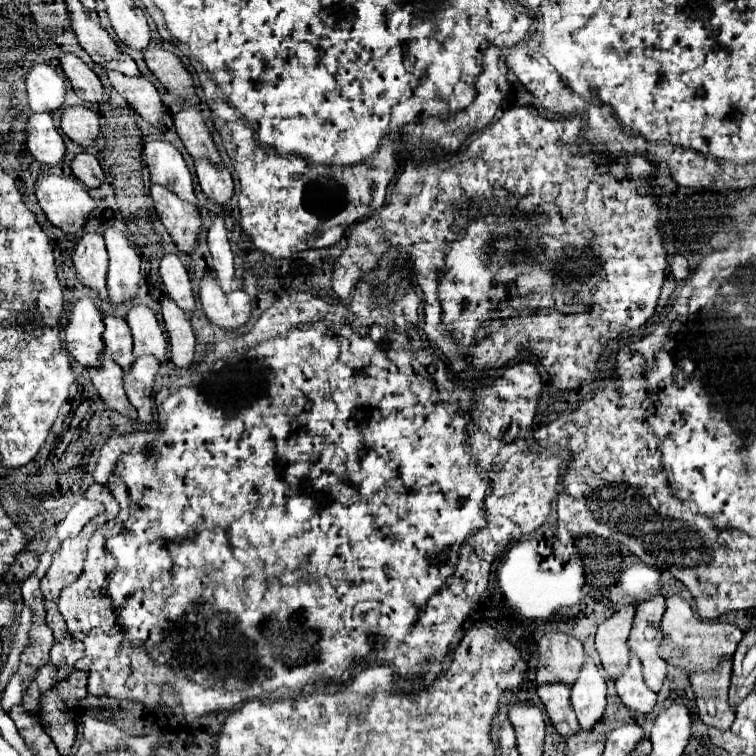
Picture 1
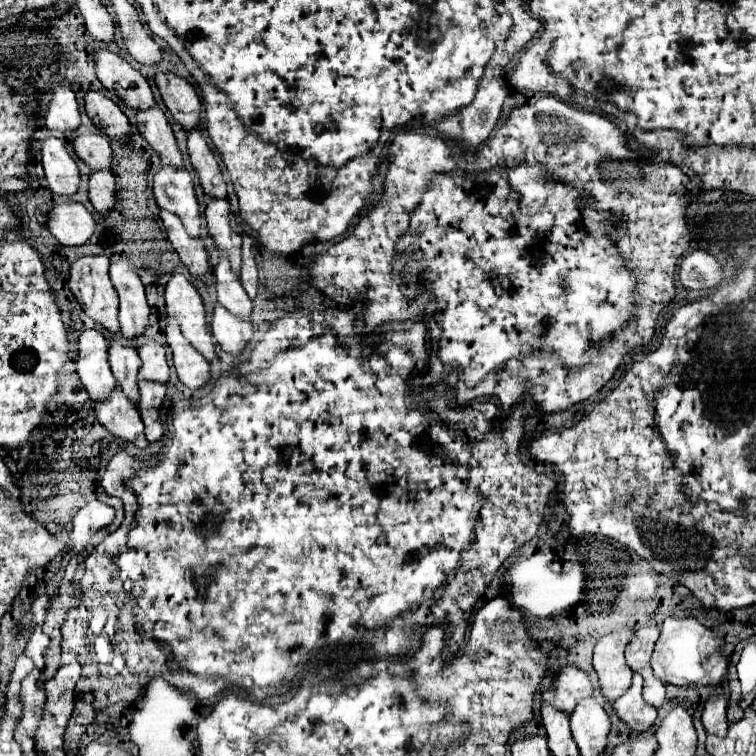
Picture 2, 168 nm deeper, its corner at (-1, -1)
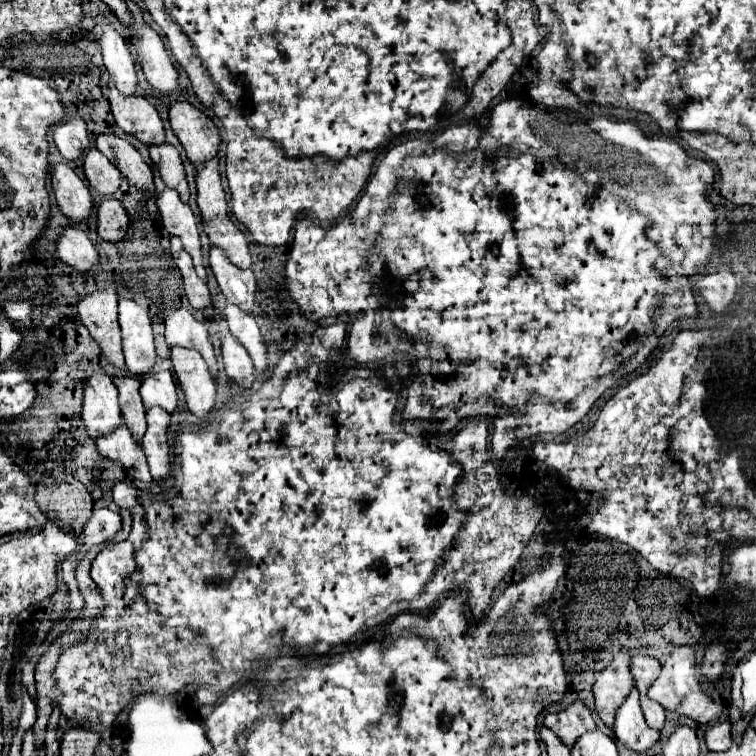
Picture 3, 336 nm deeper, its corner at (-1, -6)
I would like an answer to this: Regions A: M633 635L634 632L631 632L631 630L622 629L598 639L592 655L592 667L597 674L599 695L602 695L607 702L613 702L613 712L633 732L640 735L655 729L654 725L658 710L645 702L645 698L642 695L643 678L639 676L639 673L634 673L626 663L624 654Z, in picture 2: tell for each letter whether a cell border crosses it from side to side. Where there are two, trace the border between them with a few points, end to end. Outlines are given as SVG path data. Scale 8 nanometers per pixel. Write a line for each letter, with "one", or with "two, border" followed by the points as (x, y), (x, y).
A: two, border (634, 673), (631, 676), (631, 682), (628, 687), (613, 702)

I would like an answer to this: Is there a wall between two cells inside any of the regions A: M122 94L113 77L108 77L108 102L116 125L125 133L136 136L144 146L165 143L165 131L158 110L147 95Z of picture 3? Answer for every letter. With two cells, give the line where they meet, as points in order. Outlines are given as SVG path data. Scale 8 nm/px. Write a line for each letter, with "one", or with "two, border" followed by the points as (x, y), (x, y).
A: one

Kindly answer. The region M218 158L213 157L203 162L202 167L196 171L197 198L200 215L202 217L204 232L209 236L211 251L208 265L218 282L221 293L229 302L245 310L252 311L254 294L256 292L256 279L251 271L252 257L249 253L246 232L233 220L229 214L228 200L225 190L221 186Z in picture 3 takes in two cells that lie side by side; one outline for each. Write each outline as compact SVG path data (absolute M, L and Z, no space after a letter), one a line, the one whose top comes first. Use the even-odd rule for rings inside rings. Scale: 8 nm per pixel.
M213 157L203 162L202 167L196 171L197 198L200 215L202 217L204 232L209 236L211 245L222 247L226 250L227 257L235 266L242 270L250 269L252 265L252 257L249 253L248 239L246 232L233 220L229 214L228 200L225 198L225 190L221 186L221 176L219 173L218 158Z
M211 246L208 260L223 296L241 310L252 311L256 292L254 272L235 266L235 263L227 257L226 250L219 246Z

